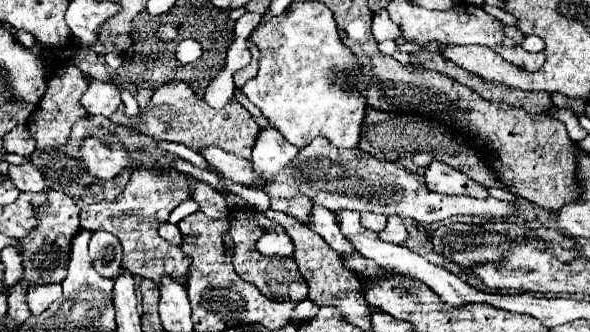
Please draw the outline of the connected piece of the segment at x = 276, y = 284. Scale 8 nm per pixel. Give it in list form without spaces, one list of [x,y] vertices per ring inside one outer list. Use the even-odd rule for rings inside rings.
[[[232,209],[230,215],[230,237],[234,241],[234,269],[236,273],[254,283],[262,295],[266,295],[268,299],[274,301],[304,301],[308,297],[308,285],[302,279],[302,273],[298,271],[298,265],[294,263],[292,257],[278,257],[278,259],[270,259],[268,255],[258,255],[258,251],[254,251],[254,243],[256,239],[260,239],[262,235],[266,235],[264,229],[258,227],[256,219],[252,213],[248,213],[246,209]]]

